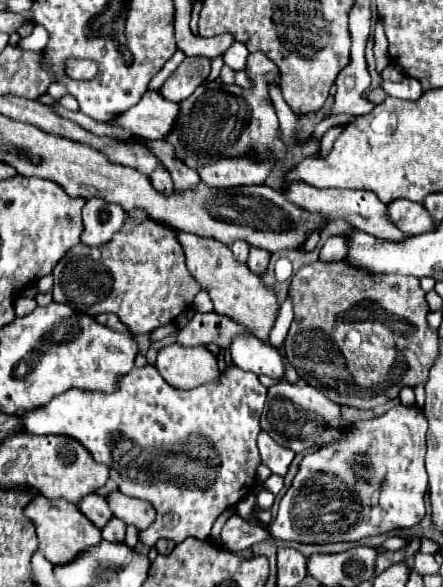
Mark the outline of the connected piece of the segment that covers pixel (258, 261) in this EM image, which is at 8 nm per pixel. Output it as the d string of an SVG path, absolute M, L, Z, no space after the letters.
M250 247L250 257L246 261L246 265L250 267L252 273L260 275L266 271L268 267L268 261L270 261L270 253L264 251L264 249L258 249L258 247Z

